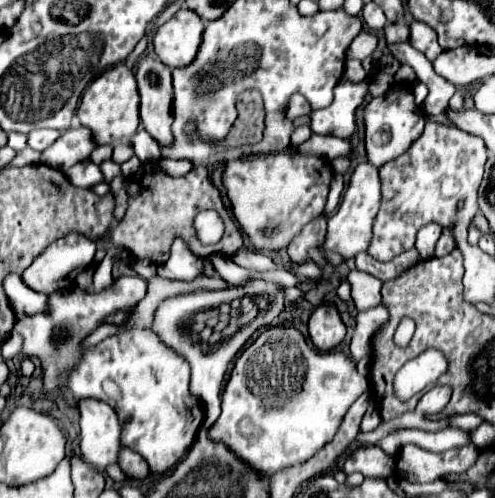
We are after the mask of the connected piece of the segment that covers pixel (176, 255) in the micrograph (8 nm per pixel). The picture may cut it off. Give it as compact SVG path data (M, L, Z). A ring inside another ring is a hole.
M174 238L170 248L170 258L166 264L158 268L158 276L168 280L184 280L190 282L202 272L202 258L190 254L186 242L182 238Z

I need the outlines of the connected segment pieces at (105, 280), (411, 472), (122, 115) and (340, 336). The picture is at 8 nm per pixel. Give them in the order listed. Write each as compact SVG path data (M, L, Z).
M104 256L104 260L98 264L96 272L94 272L94 282L92 282L92 292L102 292L104 288L112 286L112 276L110 276L110 270L112 270L112 256Z
M474 444L452 448L440 454L422 450L418 446L404 446L398 458L398 476L410 482L434 482L444 474L462 474L478 458Z
M118 64L116 68L110 68L102 76L98 76L90 84L90 88L84 92L76 116L78 116L78 122L92 132L92 142L96 146L118 144L122 140L132 138L140 126L138 90L134 82L134 70L126 68L124 64Z
M322 302L312 312L312 316L308 320L308 332L310 332L312 344L322 352L332 350L334 346L338 346L344 340L346 326L340 320L334 302Z

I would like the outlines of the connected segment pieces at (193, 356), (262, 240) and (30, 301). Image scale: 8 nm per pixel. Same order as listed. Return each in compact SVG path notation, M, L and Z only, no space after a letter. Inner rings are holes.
M260 278L224 290L196 290L172 296L158 304L148 330L158 334L164 346L190 364L190 394L204 406L204 428L210 428L220 416L220 394L236 354L246 346L256 330L270 326L282 312L284 286Z
M268 154L266 158L240 158L226 164L224 186L232 212L256 250L284 250L298 230L316 218L324 206L332 180L332 166L320 156Z
M10 274L6 276L4 280L4 290L6 290L6 296L10 300L10 306L14 308L14 312L18 314L28 314L28 316L34 316L34 314L46 314L46 310L50 308L48 306L48 296L42 294L42 292L36 292L36 290L30 290L22 278L18 274Z

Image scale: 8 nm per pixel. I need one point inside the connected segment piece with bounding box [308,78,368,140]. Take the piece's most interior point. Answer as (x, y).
(337, 119)

